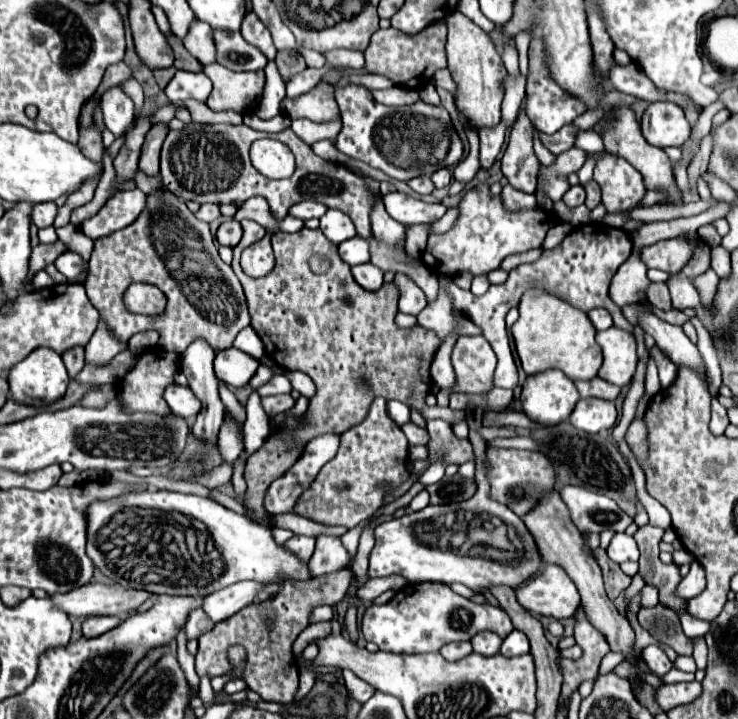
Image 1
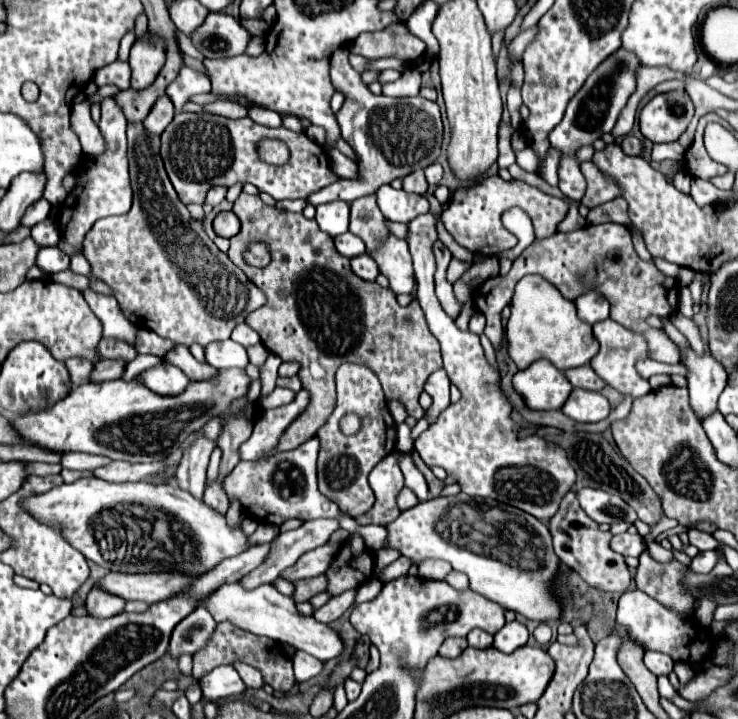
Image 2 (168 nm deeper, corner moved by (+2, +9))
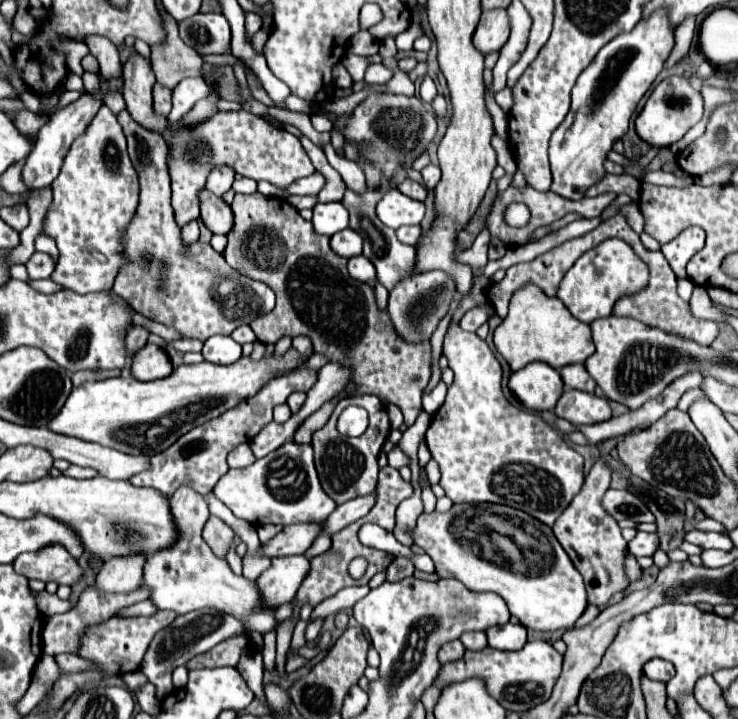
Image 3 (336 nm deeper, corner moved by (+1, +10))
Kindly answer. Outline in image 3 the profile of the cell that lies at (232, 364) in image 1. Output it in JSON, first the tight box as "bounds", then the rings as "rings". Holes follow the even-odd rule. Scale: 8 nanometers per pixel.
{"bounds":[203,335,241,365],"rings":[[[213,335],[203,345],[203,357],[209,363],[231,365],[241,357],[241,345],[225,335]]]}

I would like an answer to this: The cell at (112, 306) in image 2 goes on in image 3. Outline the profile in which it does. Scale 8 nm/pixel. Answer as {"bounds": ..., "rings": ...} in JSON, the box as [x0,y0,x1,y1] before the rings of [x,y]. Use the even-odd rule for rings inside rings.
{"bounds":[43,105,139,295],"rings":[[[107,105],[99,109],[99,113],[93,117],[85,133],[73,141],[63,161],[61,173],[51,187],[53,187],[53,205],[49,207],[45,227],[43,227],[43,233],[53,237],[59,249],[59,267],[55,267],[51,279],[83,295],[111,289],[119,267],[125,263],[121,255],[121,243],[119,243],[123,229],[119,227],[125,227],[137,209],[139,185],[137,185],[135,169],[127,155],[123,129],[117,121],[117,115]]]}

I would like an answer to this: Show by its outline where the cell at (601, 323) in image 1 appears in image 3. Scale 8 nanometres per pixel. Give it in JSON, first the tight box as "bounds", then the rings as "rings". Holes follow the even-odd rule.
{"bounds":[557,239,647,323],"rings":[[[607,239],[601,245],[589,249],[581,255],[581,259],[565,273],[557,297],[565,303],[565,307],[583,323],[591,323],[599,317],[609,317],[615,301],[627,293],[645,289],[647,285],[647,267],[639,261],[635,251],[621,239]]]}

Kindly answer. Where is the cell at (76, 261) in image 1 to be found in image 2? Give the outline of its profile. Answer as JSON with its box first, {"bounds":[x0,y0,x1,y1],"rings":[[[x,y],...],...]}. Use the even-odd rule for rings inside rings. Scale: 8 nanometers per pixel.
{"bounds":[36,246,70,274],"rings":[[[48,246],[38,252],[36,266],[40,270],[44,270],[46,274],[56,274],[56,272],[62,272],[70,266],[70,258],[58,246]]]}

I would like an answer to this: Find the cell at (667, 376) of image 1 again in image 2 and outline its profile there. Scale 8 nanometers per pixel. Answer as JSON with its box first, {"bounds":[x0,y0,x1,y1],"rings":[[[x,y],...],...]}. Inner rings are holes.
{"bounds":[474,224,678,364],"rings":[[[598,224],[598,226],[584,226],[580,230],[562,234],[556,232],[552,238],[536,240],[530,244],[512,264],[512,270],[506,276],[496,276],[484,280],[474,290],[476,308],[486,316],[486,330],[484,334],[490,338],[494,348],[498,348],[504,340],[504,330],[500,324],[500,312],[504,306],[510,304],[514,294],[516,282],[526,274],[538,274],[546,278],[552,286],[560,290],[566,300],[574,300],[580,292],[588,288],[596,288],[602,292],[610,302],[610,318],[634,332],[640,332],[648,338],[648,346],[652,350],[652,358],[666,364],[678,362],[678,346],[668,338],[662,328],[648,326],[650,316],[672,316],[678,310],[678,284],[676,278],[662,274],[652,262],[638,258],[632,246],[630,230],[622,224]],[[620,256],[620,260],[614,260]]]}

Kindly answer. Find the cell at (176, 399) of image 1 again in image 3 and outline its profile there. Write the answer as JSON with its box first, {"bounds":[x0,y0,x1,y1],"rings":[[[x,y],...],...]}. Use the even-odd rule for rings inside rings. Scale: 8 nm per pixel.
{"bounds":[131,343,173,381],"rings":[[[147,343],[135,357],[131,365],[131,375],[139,381],[155,381],[169,377],[169,371],[173,371],[171,359],[165,353],[165,349]]]}

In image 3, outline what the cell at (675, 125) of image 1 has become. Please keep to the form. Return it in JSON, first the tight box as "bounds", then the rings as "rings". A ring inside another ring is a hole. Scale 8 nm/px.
{"bounds":[635,77,703,147],"rings":[[[669,77],[663,79],[651,93],[651,97],[647,99],[643,111],[639,113],[635,127],[637,127],[637,135],[647,141],[653,147],[669,147],[675,141],[679,141],[703,115],[703,99],[701,93],[697,93],[687,77]]]}

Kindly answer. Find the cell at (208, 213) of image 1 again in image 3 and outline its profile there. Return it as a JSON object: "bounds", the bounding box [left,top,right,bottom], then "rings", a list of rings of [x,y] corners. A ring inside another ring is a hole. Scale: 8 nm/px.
{"bounds":[207,167,235,197],"rings":[[[229,167],[213,169],[213,171],[211,171],[211,175],[209,175],[209,179],[207,179],[207,189],[209,189],[213,195],[221,197],[223,193],[227,193],[227,191],[231,189],[233,175],[235,175],[235,171],[233,171],[233,169],[229,169]]]}

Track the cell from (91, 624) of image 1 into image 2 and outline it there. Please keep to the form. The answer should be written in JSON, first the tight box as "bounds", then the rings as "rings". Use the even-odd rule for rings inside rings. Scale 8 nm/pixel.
{"bounds":[86,586,126,618],"rings":[[[94,586],[86,598],[86,608],[96,618],[110,618],[124,610],[126,600],[120,596],[114,596],[110,592],[104,592],[100,586]]]}

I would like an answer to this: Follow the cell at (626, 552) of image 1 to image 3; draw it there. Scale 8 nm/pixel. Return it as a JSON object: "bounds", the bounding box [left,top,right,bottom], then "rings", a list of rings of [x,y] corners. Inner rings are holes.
{"bounds":[629,531,659,557],"rings":[[[637,531],[637,535],[629,541],[629,553],[633,553],[635,557],[651,557],[659,547],[659,539],[655,533],[641,533]]]}

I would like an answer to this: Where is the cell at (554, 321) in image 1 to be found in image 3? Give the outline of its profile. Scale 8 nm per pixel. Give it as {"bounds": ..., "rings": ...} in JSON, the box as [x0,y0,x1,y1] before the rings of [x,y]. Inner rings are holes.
{"bounds":[493,285,595,371],"rings":[[[523,285],[517,293],[513,293],[509,315],[495,329],[493,341],[513,371],[533,361],[543,361],[555,369],[561,369],[571,363],[585,363],[595,351],[589,325],[575,319],[561,299],[541,293],[537,285]]]}

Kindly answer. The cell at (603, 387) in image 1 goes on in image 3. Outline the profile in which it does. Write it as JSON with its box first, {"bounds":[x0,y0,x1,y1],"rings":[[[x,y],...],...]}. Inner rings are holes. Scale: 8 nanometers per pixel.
{"bounds":[561,365,597,393],"rings":[[[565,365],[561,369],[561,377],[563,377],[563,383],[567,389],[579,389],[579,391],[593,393],[597,387],[593,377],[589,377],[585,365]]]}

